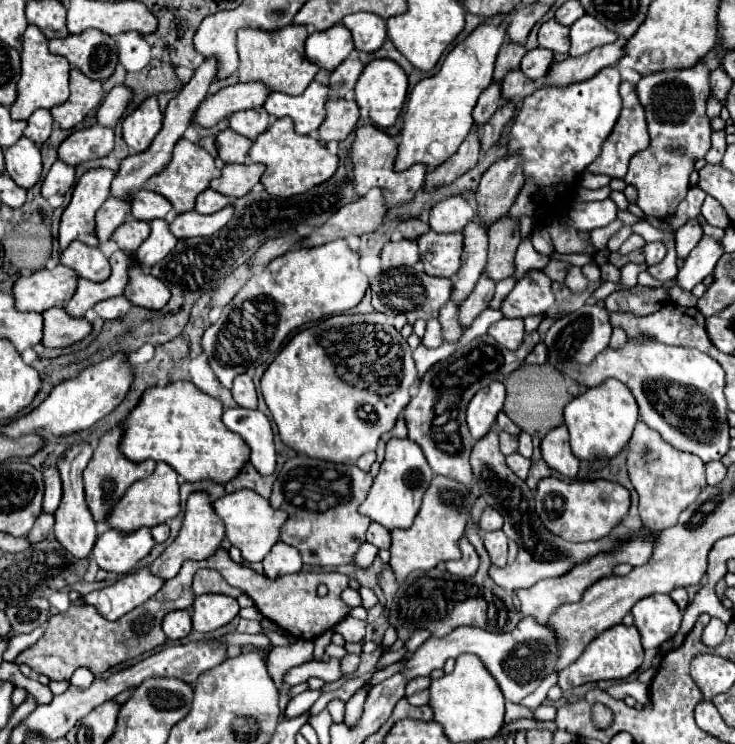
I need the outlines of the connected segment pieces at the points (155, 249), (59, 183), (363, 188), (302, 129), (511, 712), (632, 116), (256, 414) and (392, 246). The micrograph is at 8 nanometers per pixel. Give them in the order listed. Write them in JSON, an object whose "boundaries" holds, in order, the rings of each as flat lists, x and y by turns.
{"boundaries":[[[164,219,150,221,150,229,150,237,136,251,146,271,154,267,158,261,162,261,178,243,178,239,170,231,170,225]],[[56,159,54,165,50,167,46,179,42,181,42,197,50,199,56,193,64,195,64,193,70,191,74,181,76,181,76,169,72,165,68,165,68,163]],[[364,125,364,127,356,129,350,159,354,163,354,191,358,197,366,195,372,187,378,187,384,191,382,197,384,197,384,203,388,209,404,205,414,199,416,191,420,191,424,185,424,177,426,177,428,169,422,165,414,165,410,171,394,173,394,155,396,153,398,153,396,141,388,133,384,133,382,129,374,127,374,125]],[[312,81,308,89,296,97,274,91,264,103,264,109,274,117,290,117,294,121,296,133,310,135,326,117,328,91,330,89,318,81]],[[506,703,506,721,518,719,518,717,526,717,526,719,534,719,534,721,538,721,538,719,534,717,534,711,532,711,532,709,528,709,528,707,522,707,522,705,516,705,516,703]],[[622,83,622,85,620,85,620,97,622,97,622,113,620,113,620,117,618,117,618,123,614,125,614,131,612,131,612,133,608,135,608,139,604,141,602,151,600,151,600,155,596,157,596,161,588,167,590,173,602,173,602,175,616,177,616,179,622,179,622,177,626,175,630,157,648,147,646,115,644,115,644,107,638,105,636,87,634,87,632,83]],[[226,409,222,415,224,425,238,433,246,445,250,447,250,463,258,469,260,475,272,475,276,467,276,451,274,451,274,435,268,417,262,411,250,409]],[[402,239,398,243,388,243,382,249,382,269,400,267,400,265,416,265,418,263,418,245,414,241]]]}

